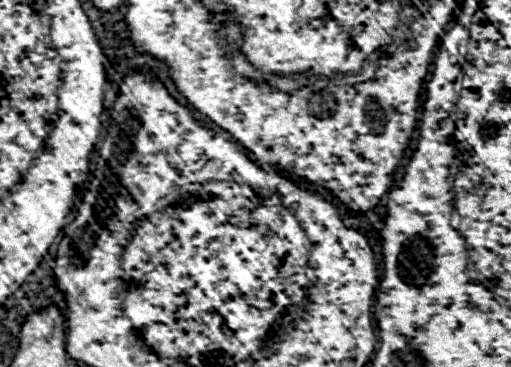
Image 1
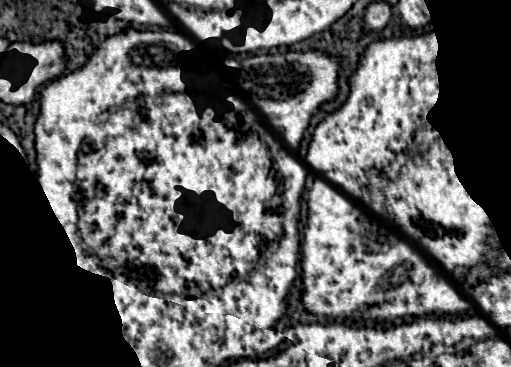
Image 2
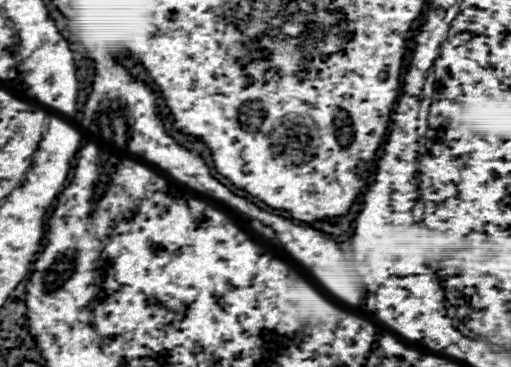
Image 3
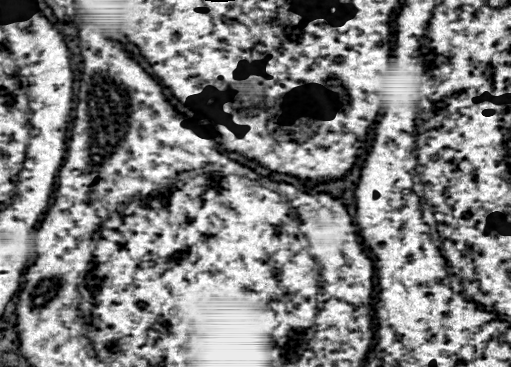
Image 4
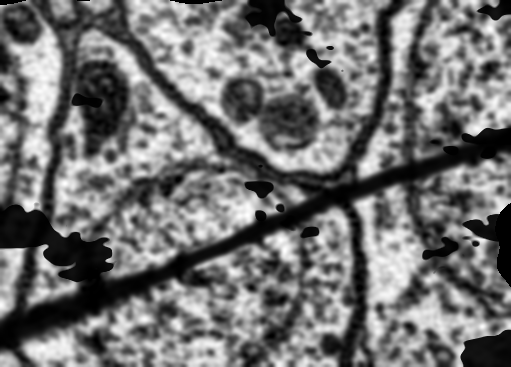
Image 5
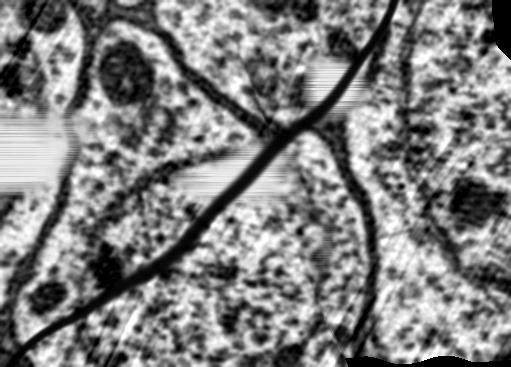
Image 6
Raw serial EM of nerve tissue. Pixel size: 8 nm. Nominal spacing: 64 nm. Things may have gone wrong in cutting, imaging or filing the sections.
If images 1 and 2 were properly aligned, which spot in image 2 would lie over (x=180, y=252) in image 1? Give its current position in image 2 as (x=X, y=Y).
(x=187, y=152)

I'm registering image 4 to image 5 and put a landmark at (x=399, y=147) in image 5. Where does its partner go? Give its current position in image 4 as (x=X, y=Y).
(x=401, y=137)

